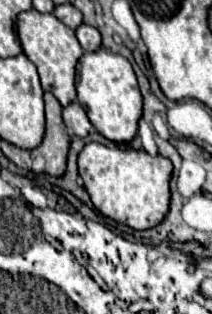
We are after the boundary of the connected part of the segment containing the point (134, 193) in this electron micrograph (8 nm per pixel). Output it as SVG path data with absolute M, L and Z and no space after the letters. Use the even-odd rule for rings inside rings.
M88 142L78 154L78 172L94 208L104 216L128 224L134 230L146 230L164 220L170 202L168 182L172 174L172 162L168 158L160 154L150 156L144 150Z

